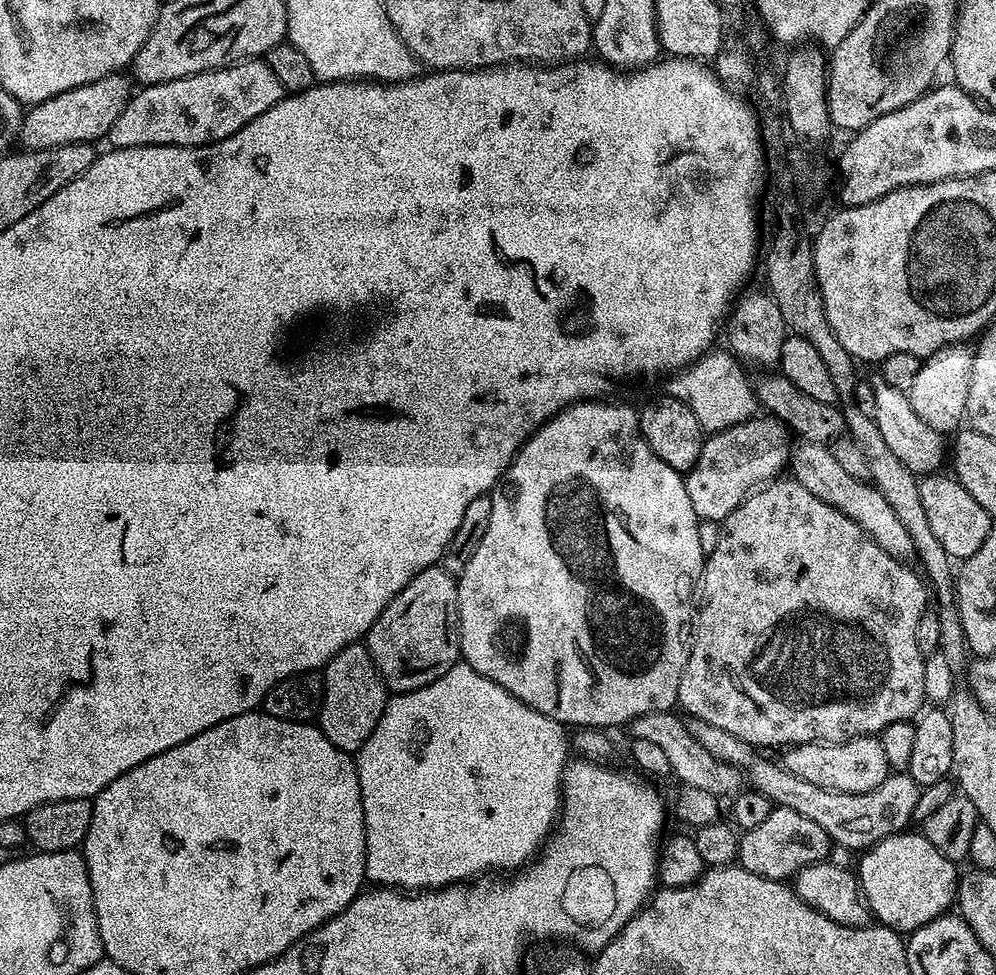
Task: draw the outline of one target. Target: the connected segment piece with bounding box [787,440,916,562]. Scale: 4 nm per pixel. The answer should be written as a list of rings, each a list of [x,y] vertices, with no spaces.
[[[806,440],[793,443],[788,454],[787,467],[790,469],[791,479],[799,480],[802,486],[806,486],[806,490],[810,490],[810,494],[814,494],[814,498],[846,514],[846,518],[854,521],[879,548],[886,550],[886,554],[901,562],[911,561],[915,557],[914,540],[905,526],[902,526],[898,515],[894,514],[890,503],[886,502],[886,498],[874,483],[867,482],[865,479],[862,481],[860,480],[862,478],[855,473],[843,469],[835,460],[831,447],[827,443],[819,444]]]

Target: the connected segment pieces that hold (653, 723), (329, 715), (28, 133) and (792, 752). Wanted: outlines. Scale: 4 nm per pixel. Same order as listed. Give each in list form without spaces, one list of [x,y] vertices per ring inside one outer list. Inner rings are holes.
[[[671,711],[648,712],[646,715],[636,716],[627,723],[629,737],[635,740],[653,742],[661,747],[666,760],[670,763],[673,777],[677,777],[679,783],[698,790],[726,798],[735,795],[742,786],[742,774],[734,766],[716,759],[710,752],[689,734],[687,725],[682,719],[674,716]],[[741,780],[741,784],[740,784]]]
[[[360,642],[344,648],[334,659],[328,661],[322,669],[322,675],[324,675],[324,688],[322,684],[322,695],[318,700],[318,727],[336,748],[349,754],[355,754],[360,751],[366,738],[370,738],[374,726],[378,726],[378,722],[382,718],[386,703],[386,689],[380,677],[376,675],[371,660],[368,659],[367,647]]]
[[[127,75],[103,76],[89,84],[66,90],[41,104],[31,105],[24,113],[19,143],[28,150],[57,148],[63,144],[86,144],[107,137],[110,126],[118,122],[118,114],[134,94],[134,84]]]
[[[872,734],[841,740],[838,744],[794,744],[783,756],[782,767],[790,774],[832,792],[872,791],[890,775],[885,751],[879,739]]]

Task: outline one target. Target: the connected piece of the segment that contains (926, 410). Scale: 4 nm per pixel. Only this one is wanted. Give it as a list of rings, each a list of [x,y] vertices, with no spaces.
[[[963,343],[950,344],[946,348],[939,348],[930,356],[923,357],[918,374],[914,374],[914,382],[910,382],[906,390],[914,414],[918,414],[918,418],[922,418],[926,426],[945,434],[955,433],[966,420],[968,371],[972,368],[974,352],[971,347],[964,347],[968,346]]]

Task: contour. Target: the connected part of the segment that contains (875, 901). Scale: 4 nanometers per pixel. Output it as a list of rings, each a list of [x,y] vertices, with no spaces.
[[[903,830],[878,841],[859,857],[861,860],[860,870],[858,869],[858,888],[864,904],[875,919],[876,916],[880,919],[877,921],[883,927],[892,928],[901,934],[911,934],[922,925],[929,924],[934,918],[945,915],[951,909],[948,907],[953,907],[958,883],[957,865],[947,860],[938,850],[934,850],[934,846],[930,846],[928,839],[919,831],[910,831]]]

